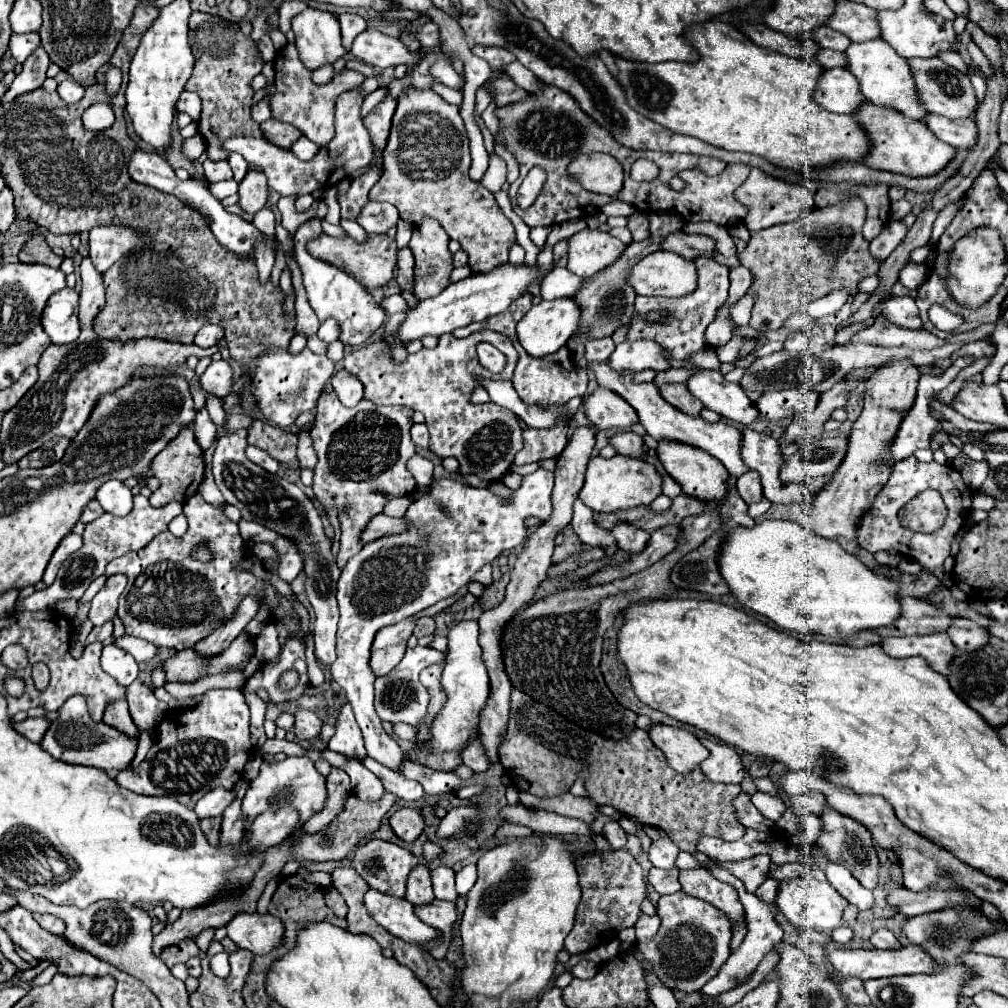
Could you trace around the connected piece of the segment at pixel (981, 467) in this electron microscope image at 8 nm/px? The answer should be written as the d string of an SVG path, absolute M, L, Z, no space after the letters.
M969 459L967 463L969 465L965 469L961 469L961 475L971 489L977 489L989 473L989 465L987 465L987 461L973 461L973 459Z

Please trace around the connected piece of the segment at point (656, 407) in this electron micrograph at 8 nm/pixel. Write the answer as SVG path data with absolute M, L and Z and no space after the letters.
M597 363L597 365L591 365L589 369L597 375L597 381L599 381L601 387L611 389L613 393L623 397L637 411L637 415L641 419L641 425L647 429L647 433L655 441L677 441L677 443L683 443L683 445L699 447L705 453L717 457L733 477L741 477L745 471L749 471L749 467L741 459L741 431L737 427L725 423L723 419L719 423L707 423L701 417L697 417L697 419L685 417L685 413L681 413L679 409L673 409L659 395L659 389L653 383L639 383L637 385L637 383L631 381L633 379L631 373L625 373L625 375L613 373L613 369L609 369L607 363Z

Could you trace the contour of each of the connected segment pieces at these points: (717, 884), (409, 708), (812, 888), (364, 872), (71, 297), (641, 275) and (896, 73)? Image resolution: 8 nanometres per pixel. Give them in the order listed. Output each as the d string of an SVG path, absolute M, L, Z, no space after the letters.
M699 867L693 871L681 871L679 883L687 895L703 899L711 903L715 909L719 909L721 913L725 913L733 927L737 927L747 919L745 909L737 897L737 891L731 885L725 885L715 877L711 877L707 869Z
M415 647L415 649L407 649L405 657L401 659L401 663L397 665L397 669L393 669L389 675L379 677L375 681L375 711L379 715L381 721L389 721L389 723L409 723L409 725L417 725L425 713L427 713L427 705L429 705L429 693L427 689L421 685L419 681L419 673L437 663L443 661L443 653L435 651L431 647Z
M801 875L791 881L781 881L777 887L775 903L793 925L805 931L823 931L823 933L829 933L841 925L841 915L847 907L847 901L827 881L817 881L809 875Z
M371 839L363 847L357 847L351 865L375 891L405 897L407 875L419 865L419 861L411 851L399 845Z
M69 287L49 297L41 315L41 323L53 343L73 343L79 337L77 301L79 293Z
M655 251L631 269L629 283L639 295L683 297L697 289L697 269L677 253Z
M873 39L873 41L865 41L865 43L851 43L851 47L847 49L847 61L849 61L847 69L859 79L861 93L865 95L867 101L881 105L881 107L891 107L909 119L925 121L929 111L919 103L911 67L901 55L897 55L897 51L891 45L887 45L883 39Z

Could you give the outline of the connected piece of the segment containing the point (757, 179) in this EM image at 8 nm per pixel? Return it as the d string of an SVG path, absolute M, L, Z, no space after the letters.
M751 169L745 183L735 191L735 197L747 207L747 217L743 219L743 223L751 233L777 223L797 221L797 217L803 217L807 211L815 207L813 195L809 195L809 191L803 185L789 185L785 181L771 179L761 169Z

